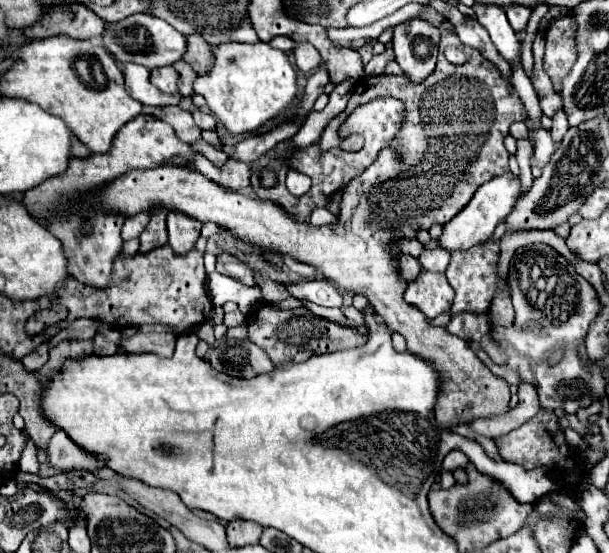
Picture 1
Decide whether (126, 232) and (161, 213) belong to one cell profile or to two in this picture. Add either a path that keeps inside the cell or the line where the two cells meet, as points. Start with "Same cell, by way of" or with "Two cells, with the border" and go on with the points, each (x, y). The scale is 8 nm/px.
Two cells, with the border (138, 238), (142, 234), (142, 231), (145, 229), (145, 226), (148, 226), (150, 218), (148, 212)

